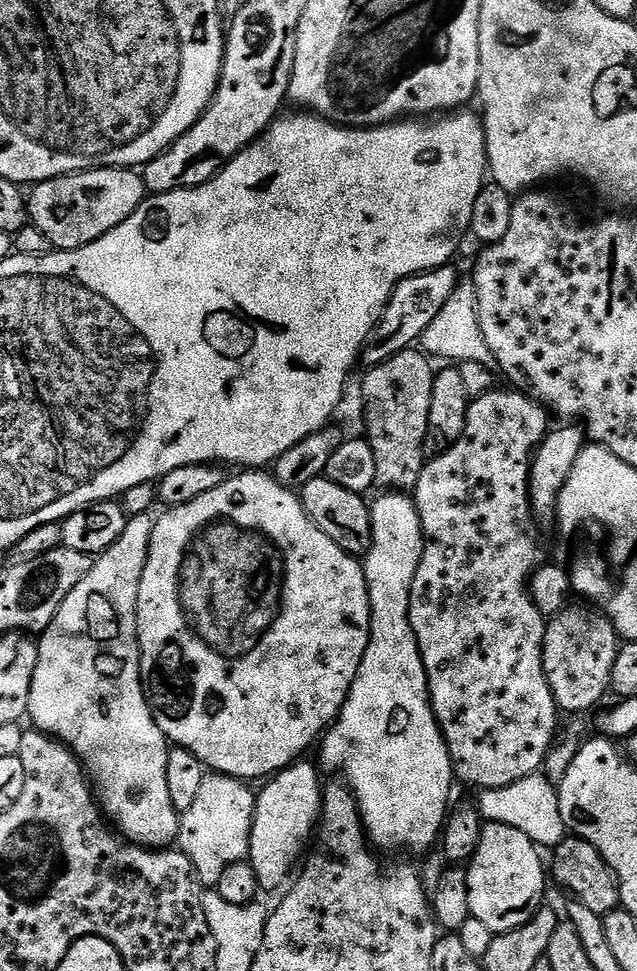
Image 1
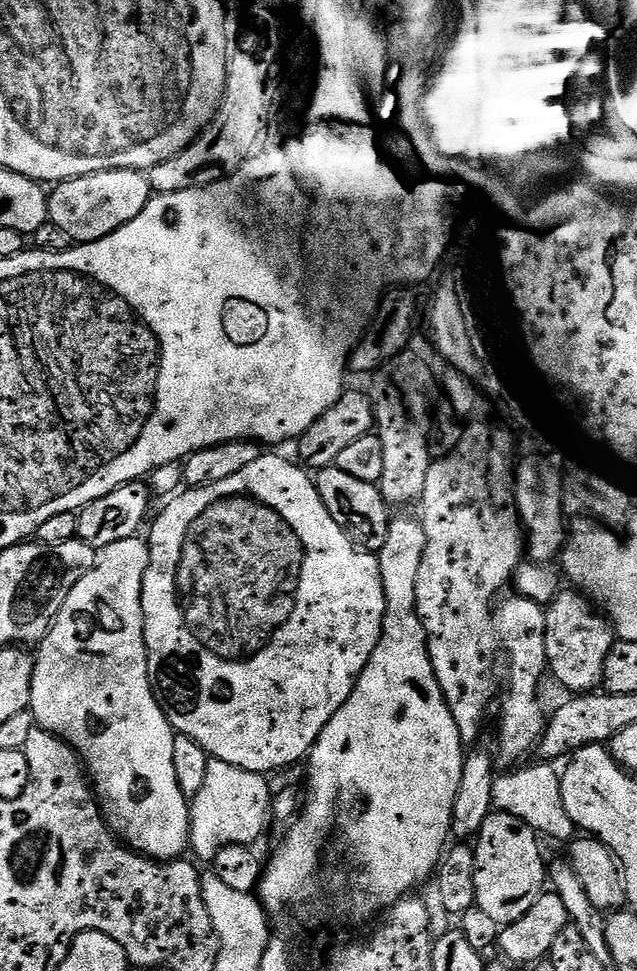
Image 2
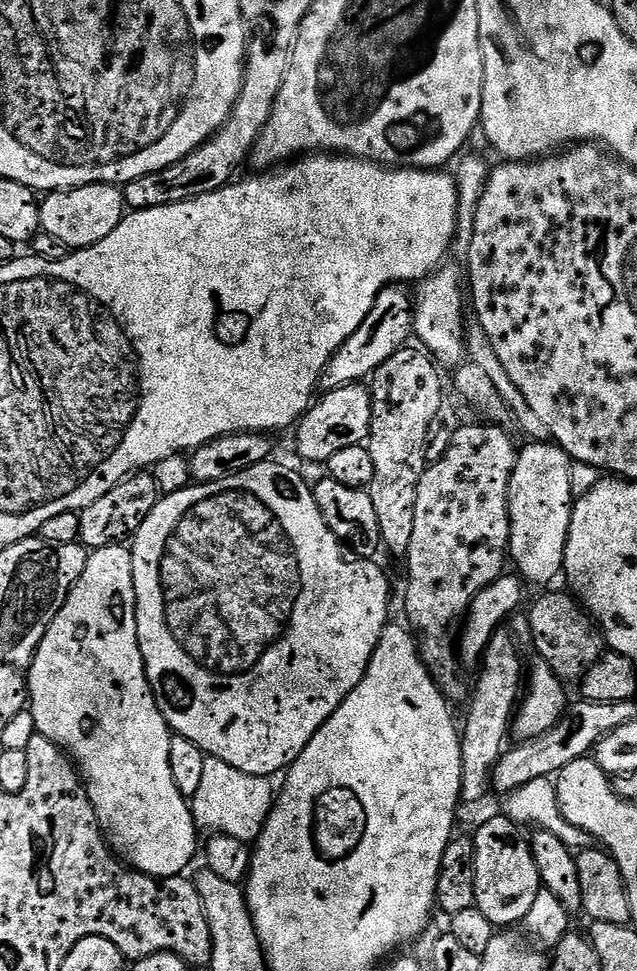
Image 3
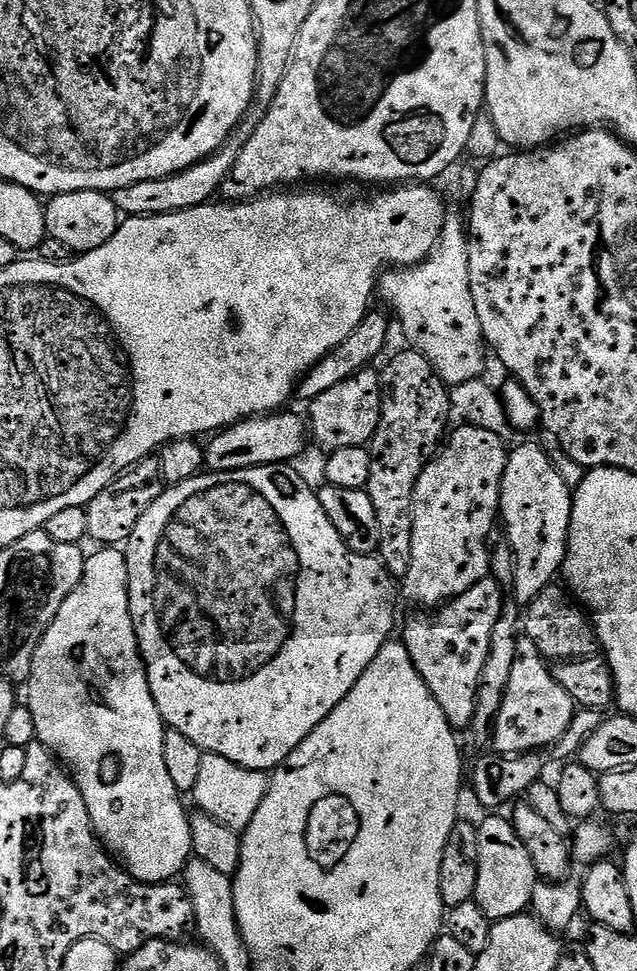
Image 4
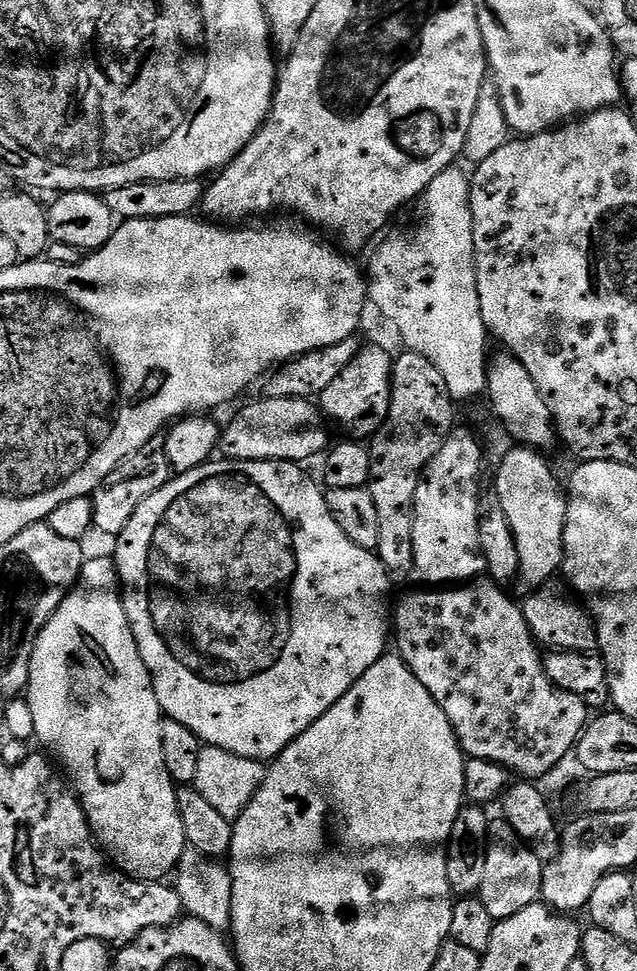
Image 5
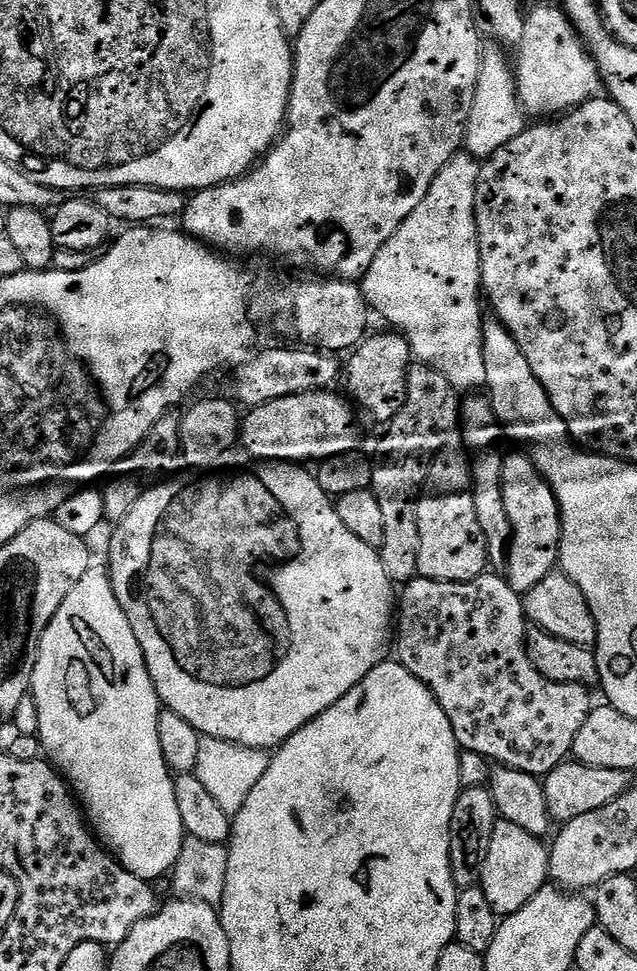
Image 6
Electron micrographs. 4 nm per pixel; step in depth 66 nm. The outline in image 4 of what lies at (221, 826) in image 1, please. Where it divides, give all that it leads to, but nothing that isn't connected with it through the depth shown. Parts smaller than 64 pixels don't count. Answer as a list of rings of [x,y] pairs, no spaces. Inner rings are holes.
[[[209,752],[202,758],[202,767],[198,770],[198,782],[194,782],[191,799],[196,799],[195,807],[201,812],[218,818],[222,826],[230,826],[230,830],[243,833],[250,826],[258,806],[262,806],[262,798],[268,793],[269,773],[258,770],[246,770],[230,758],[222,758]]]

